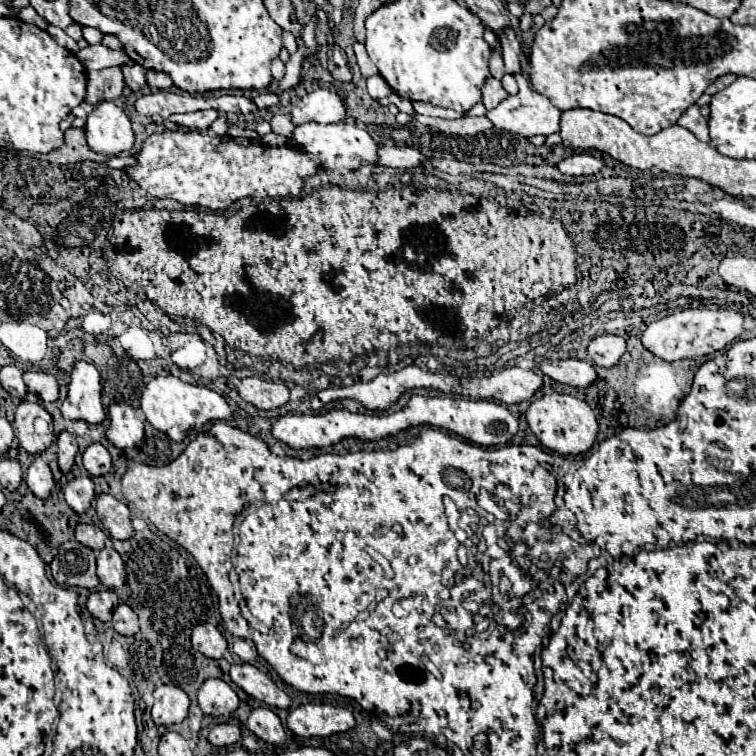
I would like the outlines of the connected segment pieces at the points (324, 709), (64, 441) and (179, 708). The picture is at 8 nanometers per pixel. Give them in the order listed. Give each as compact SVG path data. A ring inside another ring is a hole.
M305 704L297 706L287 716L287 728L297 736L331 736L347 732L355 726L355 718L347 708L337 708L329 704Z
M61 432L57 436L57 448L59 448L59 452L57 452L59 468L65 474L75 464L75 456L77 456L77 440L75 440L75 436L69 434L69 432Z
M173 684L159 686L155 688L153 698L155 698L155 704L151 708L151 718L157 726L179 724L185 720L189 710L189 698L181 688Z

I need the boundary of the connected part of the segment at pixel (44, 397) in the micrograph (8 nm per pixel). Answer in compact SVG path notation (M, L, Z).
M39 370L25 372L23 380L25 380L29 392L37 394L41 398L41 402L55 402L59 398L57 380L49 372L39 372Z

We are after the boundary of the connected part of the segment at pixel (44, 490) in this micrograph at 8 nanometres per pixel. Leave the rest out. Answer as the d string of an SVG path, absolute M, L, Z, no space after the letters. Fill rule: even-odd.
M37 458L37 460L29 466L25 482L27 482L29 490L31 490L37 498L41 498L41 500L45 500L45 498L49 496L53 484L55 484L55 482L53 482L53 474L51 474L47 462L41 460L41 458Z

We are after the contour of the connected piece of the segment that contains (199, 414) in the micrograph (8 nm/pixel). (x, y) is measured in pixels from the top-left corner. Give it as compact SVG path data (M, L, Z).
M159 376L151 380L141 396L141 410L145 412L147 422L165 432L173 442L181 442L185 432L195 426L203 426L211 420L229 420L233 416L233 410L221 394L209 390L207 386L185 384L175 376Z

